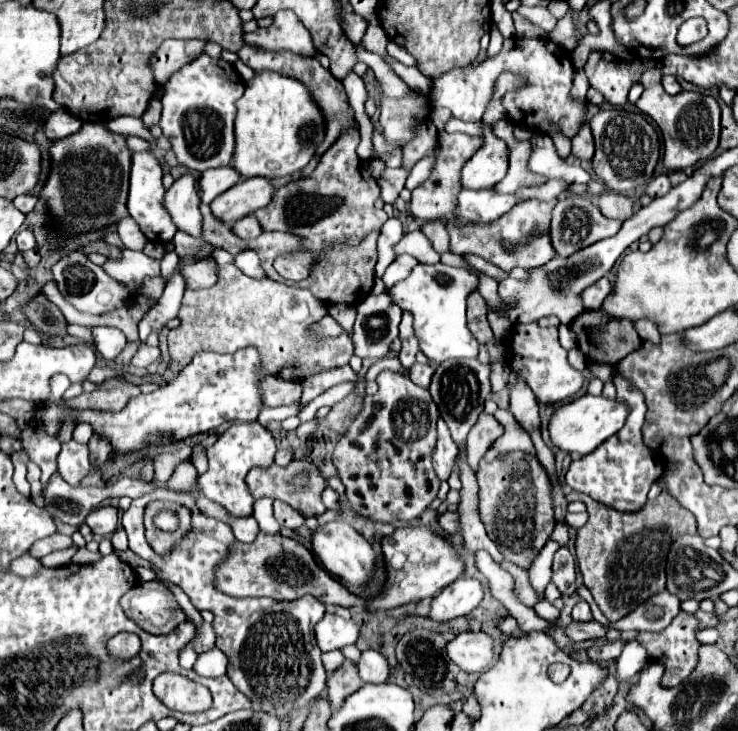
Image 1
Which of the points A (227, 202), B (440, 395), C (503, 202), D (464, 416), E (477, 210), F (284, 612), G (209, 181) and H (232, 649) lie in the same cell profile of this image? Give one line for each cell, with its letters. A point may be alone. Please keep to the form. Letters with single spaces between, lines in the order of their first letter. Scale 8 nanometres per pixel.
A
B D
C E
F H
G

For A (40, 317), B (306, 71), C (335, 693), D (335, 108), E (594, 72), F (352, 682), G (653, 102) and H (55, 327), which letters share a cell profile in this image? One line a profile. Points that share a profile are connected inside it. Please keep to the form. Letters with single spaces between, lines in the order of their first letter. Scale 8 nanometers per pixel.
A H
B D
C F
E
G

